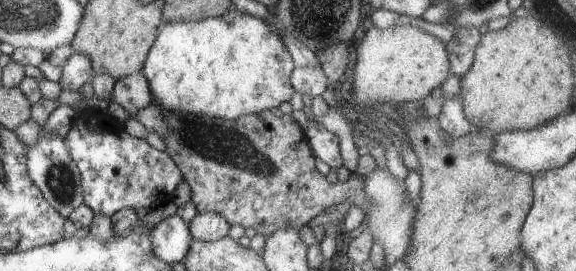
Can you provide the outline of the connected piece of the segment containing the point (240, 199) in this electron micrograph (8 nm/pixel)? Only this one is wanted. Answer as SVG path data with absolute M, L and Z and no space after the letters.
M278 108L243 115L236 121L161 109L169 128L169 135L165 140L166 152L179 167L182 178L189 184L191 202L195 204L197 213L214 212L223 215L231 226L240 224L245 229L253 228L268 237L279 229L304 227L333 204L351 202L351 206L361 208L365 215L370 210L370 200L364 189L365 174L355 171L344 183L329 183L326 176L315 167L316 156L305 138L304 130L291 115L284 114Z

